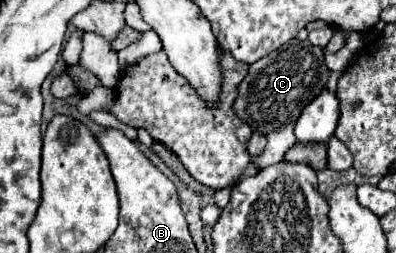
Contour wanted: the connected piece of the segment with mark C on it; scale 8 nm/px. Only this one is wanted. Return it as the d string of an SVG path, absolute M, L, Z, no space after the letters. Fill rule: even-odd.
M292 39L282 45L278 51L262 57L260 61L250 65L246 79L238 85L238 97L234 101L234 113L250 125L252 131L258 131L268 139L260 157L254 163L264 169L272 163L284 161L284 155L290 147L294 147L294 123L300 117L302 109L316 99L330 79L330 69L324 61L324 51L310 41Z

